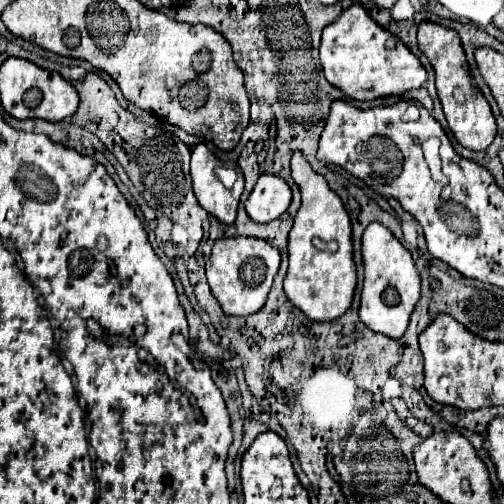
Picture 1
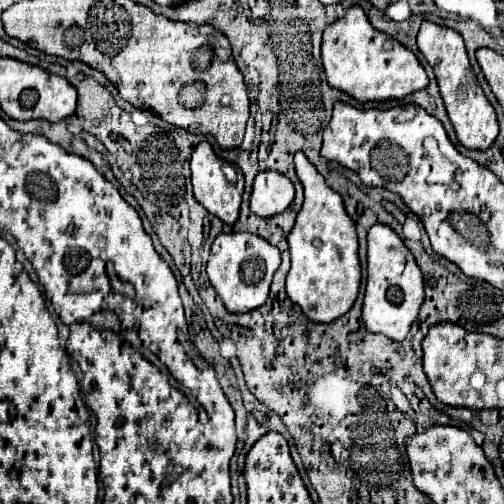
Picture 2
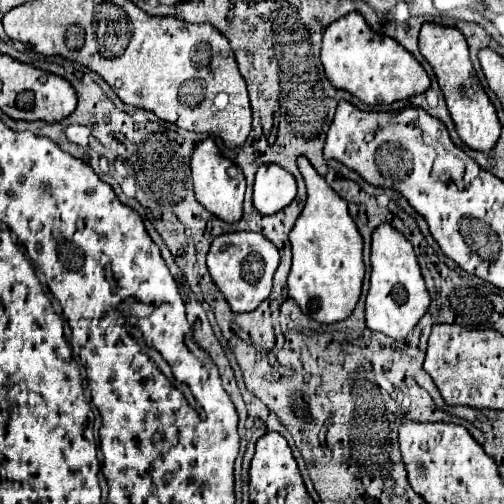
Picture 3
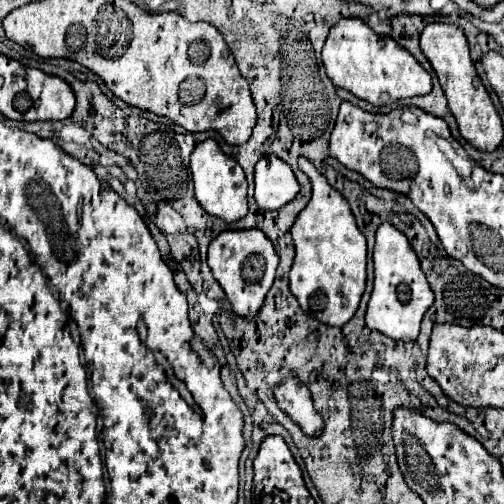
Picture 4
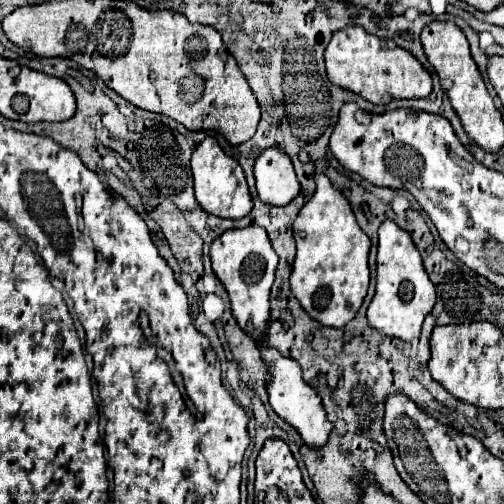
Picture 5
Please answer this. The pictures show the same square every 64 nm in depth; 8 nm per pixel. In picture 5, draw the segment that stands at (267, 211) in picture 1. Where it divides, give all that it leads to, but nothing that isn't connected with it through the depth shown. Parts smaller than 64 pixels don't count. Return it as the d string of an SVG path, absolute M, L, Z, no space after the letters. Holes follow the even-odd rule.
M268 148L256 158L256 190L264 204L286 206L300 192L300 182L292 168L290 158L278 150Z

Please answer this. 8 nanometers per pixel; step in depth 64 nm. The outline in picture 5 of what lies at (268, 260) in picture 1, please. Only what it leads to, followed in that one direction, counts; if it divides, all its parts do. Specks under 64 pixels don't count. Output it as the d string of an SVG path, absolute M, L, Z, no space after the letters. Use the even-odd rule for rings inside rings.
M252 224L248 228L226 230L210 244L210 260L216 278L222 282L222 286L230 296L232 314L238 320L238 324L244 330L254 328L258 334L262 334L268 322L270 288L278 266L278 254L274 252L264 228Z

